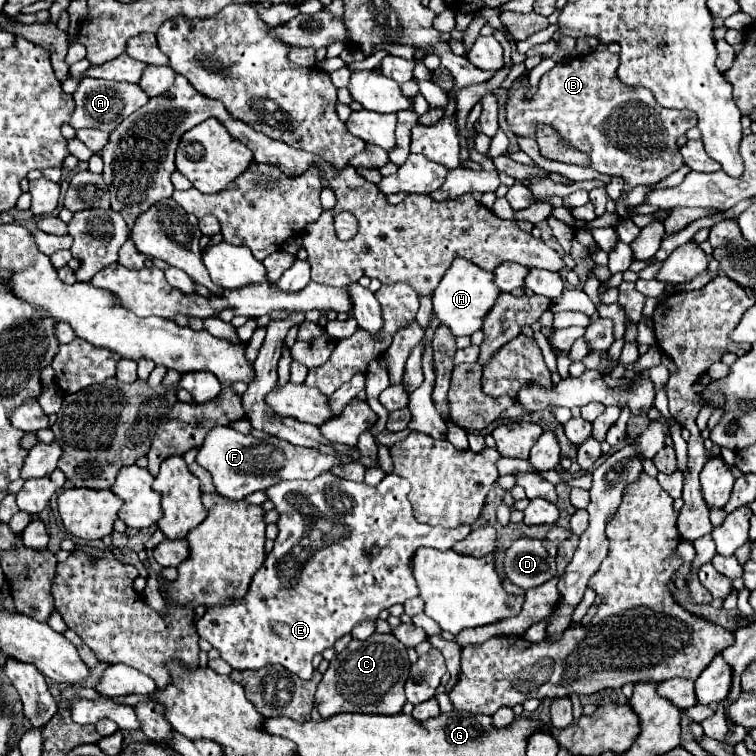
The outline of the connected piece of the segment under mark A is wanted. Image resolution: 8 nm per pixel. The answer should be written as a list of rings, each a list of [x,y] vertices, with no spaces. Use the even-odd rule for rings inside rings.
[[[83,78],[75,98],[75,112],[71,116],[71,126],[75,130],[79,128],[99,128],[105,132],[113,132],[129,114],[133,114],[137,108],[147,104],[147,96],[143,90],[139,90],[137,84],[131,82],[109,82],[109,80],[95,80],[95,78]]]

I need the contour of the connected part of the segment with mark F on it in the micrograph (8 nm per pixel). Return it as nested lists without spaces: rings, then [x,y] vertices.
[[[217,426],[215,430],[211,430],[211,434],[207,434],[203,446],[199,448],[197,464],[213,476],[213,486],[217,494],[229,500],[243,500],[257,490],[267,490],[279,484],[281,480],[313,480],[325,472],[331,472],[333,466],[359,460],[359,456],[359,450],[355,450],[351,456],[345,452],[323,454],[317,448],[295,446],[281,438],[267,438],[265,442],[255,436],[245,436],[229,426]]]

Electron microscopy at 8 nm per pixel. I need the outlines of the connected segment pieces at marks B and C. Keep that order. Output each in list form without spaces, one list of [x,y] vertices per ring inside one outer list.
[[[593,50],[589,54],[581,54],[567,62],[555,64],[553,70],[543,74],[539,82],[539,90],[533,96],[533,100],[525,100],[527,80],[525,76],[519,76],[509,90],[507,122],[513,134],[529,136],[529,138],[535,138],[535,130],[539,124],[555,126],[559,134],[567,142],[571,142],[571,146],[575,146],[577,150],[583,150],[591,158],[593,170],[605,176],[621,176],[625,180],[623,194],[629,194],[635,186],[655,184],[683,166],[683,158],[677,148],[677,138],[685,134],[689,128],[697,126],[697,114],[691,110],[671,110],[655,102],[647,102],[647,94],[631,96],[631,88],[625,86],[619,78],[615,78],[617,60],[619,60],[617,54],[611,54],[607,50],[605,52]]]
[[[373,634],[367,640],[351,640],[351,644],[339,652],[323,680],[317,686],[315,702],[321,718],[335,716],[339,712],[363,712],[363,714],[399,714],[405,704],[405,682],[411,662],[407,648],[393,634]]]

